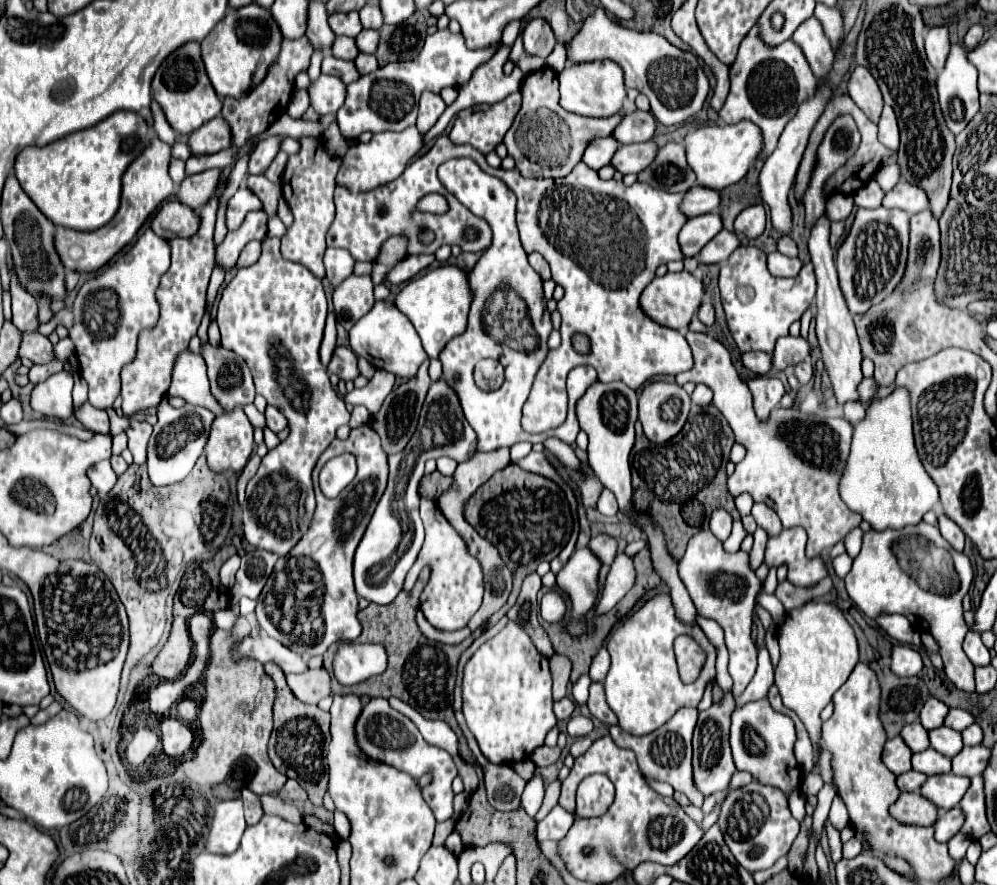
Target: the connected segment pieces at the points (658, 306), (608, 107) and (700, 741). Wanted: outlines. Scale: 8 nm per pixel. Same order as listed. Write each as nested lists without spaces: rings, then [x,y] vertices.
[[[687,270],[677,272],[677,274],[667,272],[661,278],[659,276],[653,278],[653,282],[641,292],[639,304],[641,304],[641,310],[653,322],[657,322],[661,326],[667,326],[667,328],[675,328],[679,332],[685,332],[689,322],[691,322],[691,318],[697,312],[697,306],[701,304],[701,296],[703,296],[703,282],[697,280],[693,274],[689,274]]]
[[[595,60],[587,64],[567,64],[559,74],[559,104],[573,114],[605,118],[621,110],[625,100],[623,70],[613,60]]]
[[[725,696],[721,704],[715,704],[709,710],[699,712],[699,720],[693,732],[693,784],[705,798],[717,792],[725,792],[735,772],[735,764],[731,758],[731,748],[729,748],[731,712],[733,712],[731,696]]]

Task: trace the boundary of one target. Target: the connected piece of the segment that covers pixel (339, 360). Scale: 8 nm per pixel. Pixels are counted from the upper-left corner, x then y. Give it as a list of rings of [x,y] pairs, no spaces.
[[[337,346],[333,352],[333,358],[327,366],[327,372],[337,374],[343,380],[357,378],[357,356],[353,354],[353,350],[345,348],[345,346]]]

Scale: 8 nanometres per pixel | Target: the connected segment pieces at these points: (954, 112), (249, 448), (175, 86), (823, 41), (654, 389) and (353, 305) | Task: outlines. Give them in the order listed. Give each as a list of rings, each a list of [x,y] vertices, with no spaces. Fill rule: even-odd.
[[[951,44],[951,52],[947,56],[945,68],[937,74],[937,94],[939,94],[939,106],[941,106],[943,118],[947,122],[947,128],[953,134],[959,134],[979,110],[977,68],[973,64],[969,64],[969,60],[965,58],[965,50],[959,44]]]
[[[243,408],[215,418],[205,446],[209,468],[215,472],[241,472],[253,452],[253,426]]]
[[[189,42],[181,46],[175,52],[165,58],[165,62],[159,66],[153,82],[151,82],[151,92],[155,102],[161,106],[169,126],[179,132],[179,134],[191,134],[199,126],[205,124],[205,120],[215,118],[221,112],[221,98],[213,92],[213,86],[209,86],[209,78],[201,66],[201,56],[199,56],[199,42]],[[175,58],[177,58],[177,70],[181,72],[181,82],[175,80]]]
[[[813,16],[809,20],[805,20],[795,32],[793,32],[793,42],[797,42],[797,46],[801,46],[815,78],[827,78],[833,66],[833,48],[829,38],[823,32],[821,22]]]
[[[651,382],[638,399],[638,420],[651,444],[675,438],[689,416],[689,394],[669,382]]]
[[[351,274],[339,288],[333,292],[333,306],[337,322],[351,330],[351,326],[365,316],[375,304],[373,282],[371,276],[355,276]]]

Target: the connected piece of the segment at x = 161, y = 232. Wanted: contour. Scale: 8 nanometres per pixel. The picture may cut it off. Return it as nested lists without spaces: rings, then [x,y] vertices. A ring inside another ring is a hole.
[[[169,200],[159,206],[151,218],[151,230],[161,238],[187,238],[197,232],[197,214],[189,206],[181,206],[177,200]]]

